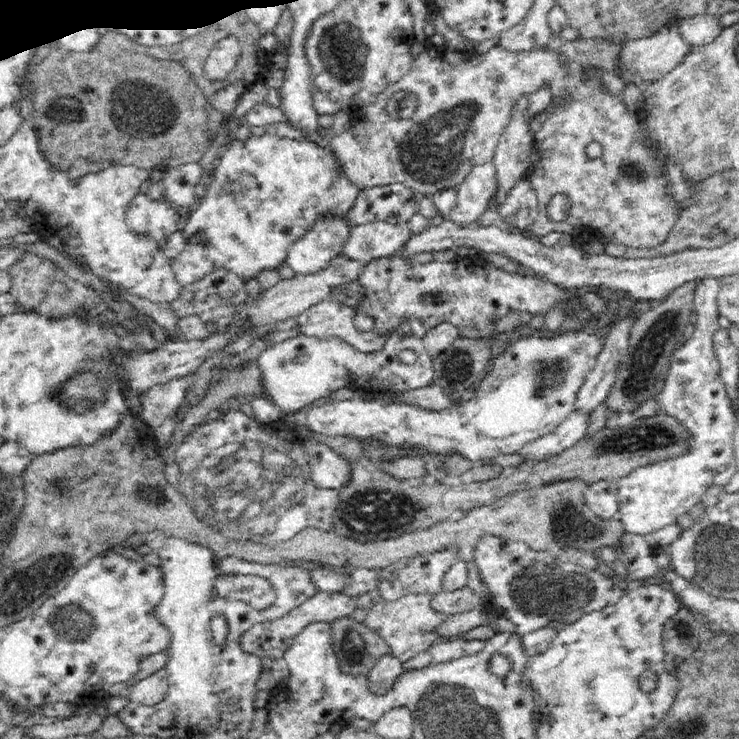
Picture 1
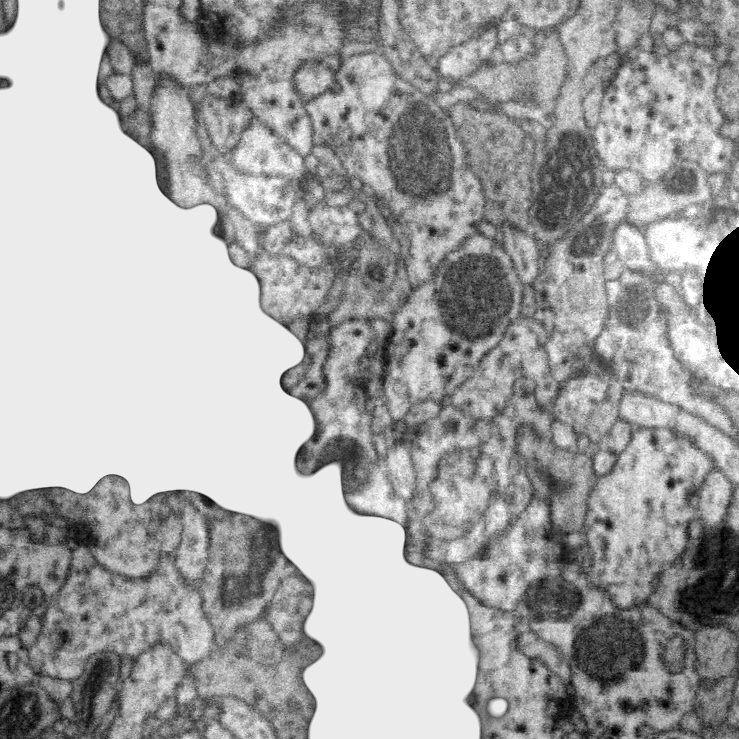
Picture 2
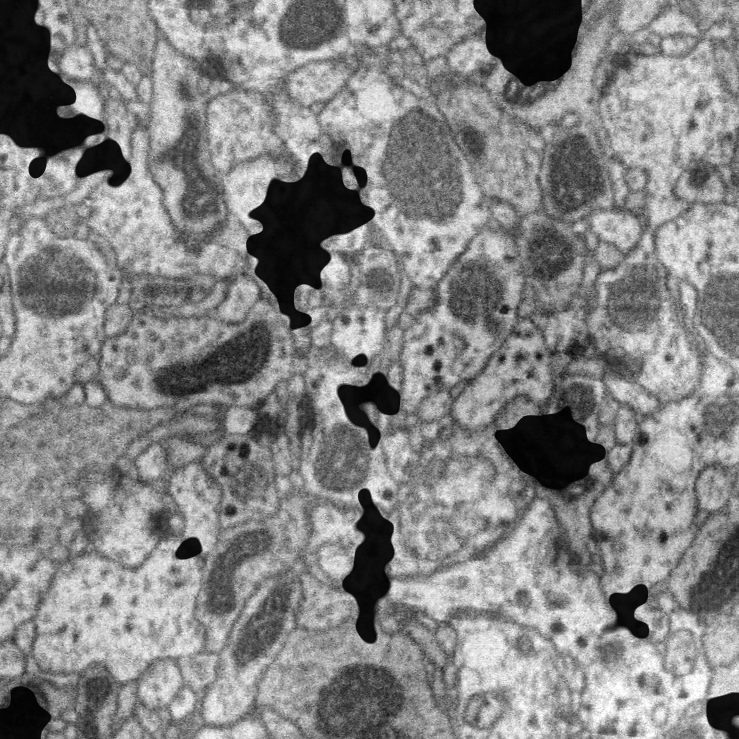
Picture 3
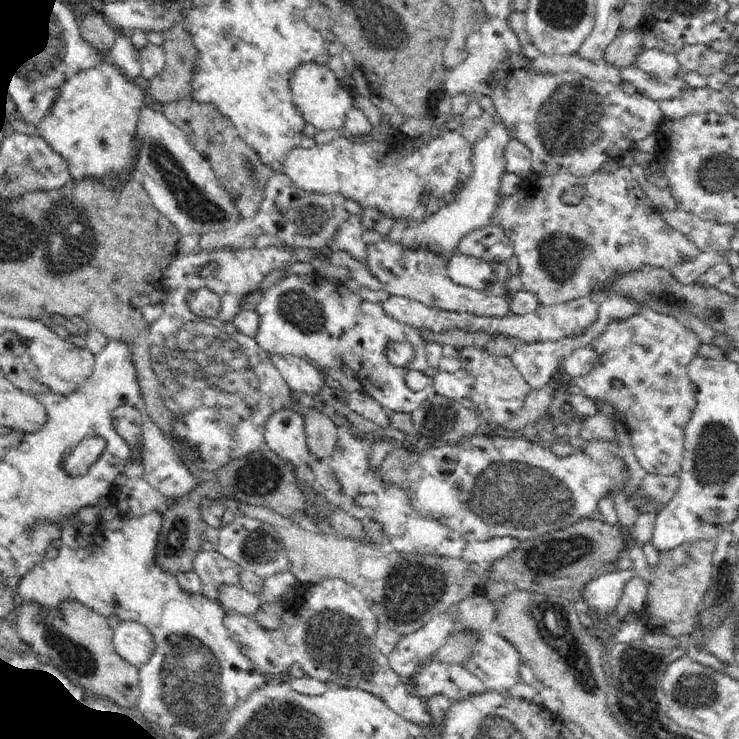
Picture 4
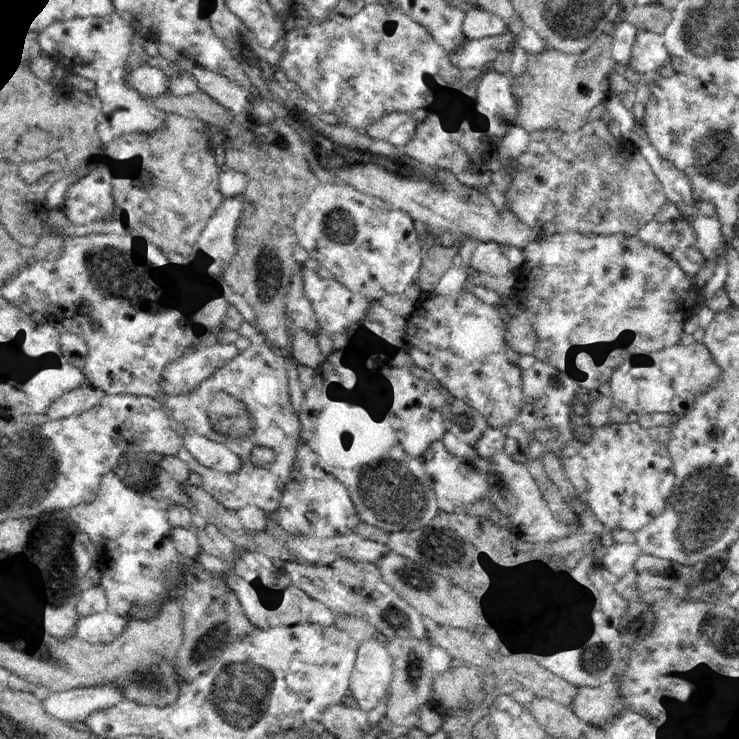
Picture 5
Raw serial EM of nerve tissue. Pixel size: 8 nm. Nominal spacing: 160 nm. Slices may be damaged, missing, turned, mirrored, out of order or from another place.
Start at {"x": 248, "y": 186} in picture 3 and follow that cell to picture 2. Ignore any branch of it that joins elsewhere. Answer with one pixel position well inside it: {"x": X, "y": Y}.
{"x": 259, "y": 152}

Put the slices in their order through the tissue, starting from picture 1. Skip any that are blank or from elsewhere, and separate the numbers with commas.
1, 4, 3, 2, 5

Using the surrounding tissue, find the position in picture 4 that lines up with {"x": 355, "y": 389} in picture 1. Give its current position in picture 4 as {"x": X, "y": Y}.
{"x": 346, "y": 373}

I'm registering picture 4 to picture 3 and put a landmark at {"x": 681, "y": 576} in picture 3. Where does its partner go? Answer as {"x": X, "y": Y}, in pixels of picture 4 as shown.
{"x": 58, "y": 576}

